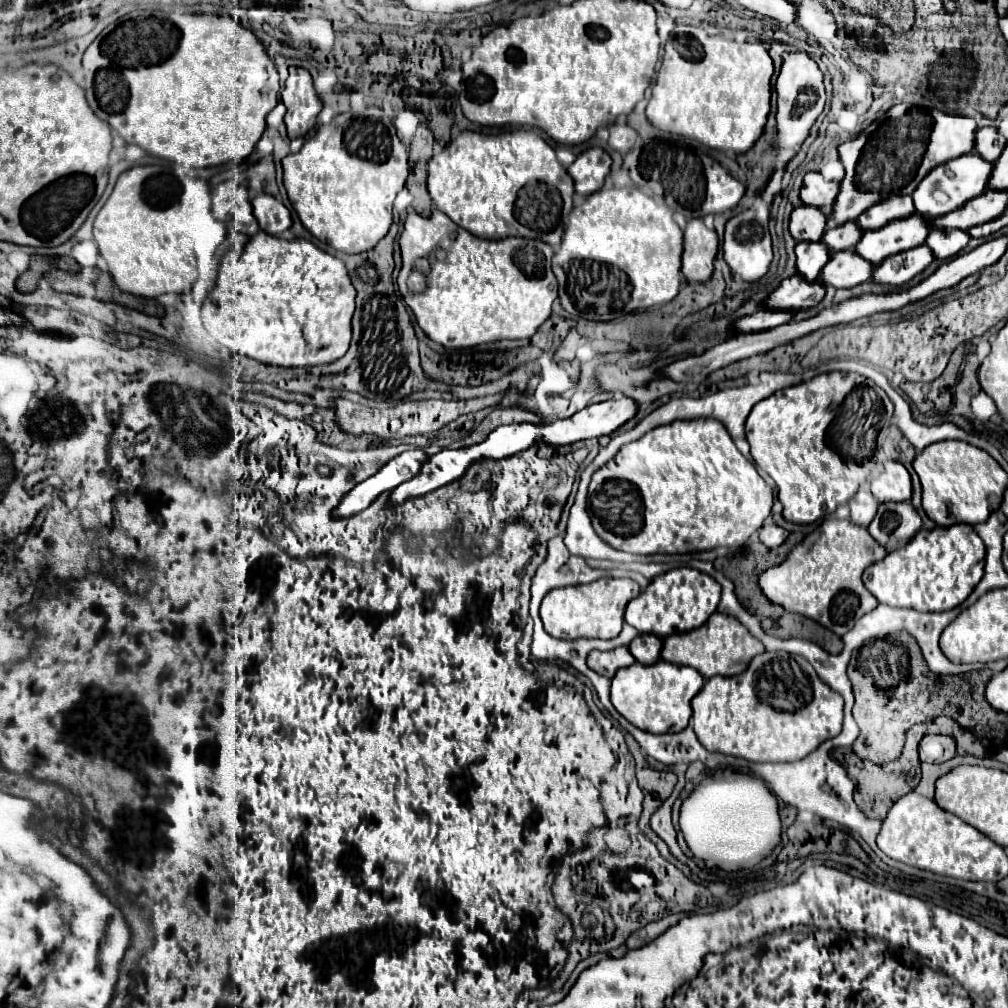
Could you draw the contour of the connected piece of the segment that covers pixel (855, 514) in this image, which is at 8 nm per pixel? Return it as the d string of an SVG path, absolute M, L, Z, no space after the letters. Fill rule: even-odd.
M863 483L859 487L859 491L853 495L853 499L849 501L849 509L851 509L851 521L861 525L861 527L867 527L869 521L873 521L875 513L877 513L877 507L879 507L879 501L871 495L869 491L869 485Z

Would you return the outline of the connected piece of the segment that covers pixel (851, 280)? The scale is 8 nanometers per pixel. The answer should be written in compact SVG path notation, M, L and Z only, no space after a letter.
M839 251L825 263L825 269L819 273L819 281L823 285L831 285L835 289L851 289L871 277L873 265L855 255L853 251Z

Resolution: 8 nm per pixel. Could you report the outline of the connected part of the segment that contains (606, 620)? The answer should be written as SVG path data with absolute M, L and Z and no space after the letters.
M599 579L587 585L561 587L549 591L541 601L541 621L545 631L557 639L613 639L621 633L623 611L627 603L639 595L639 585L633 579Z

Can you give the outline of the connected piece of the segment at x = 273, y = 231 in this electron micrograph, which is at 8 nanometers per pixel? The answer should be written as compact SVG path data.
M261 193L251 201L251 205L253 205L253 215L255 215L261 231L265 231L269 235L279 235L291 227L289 209L275 197Z

